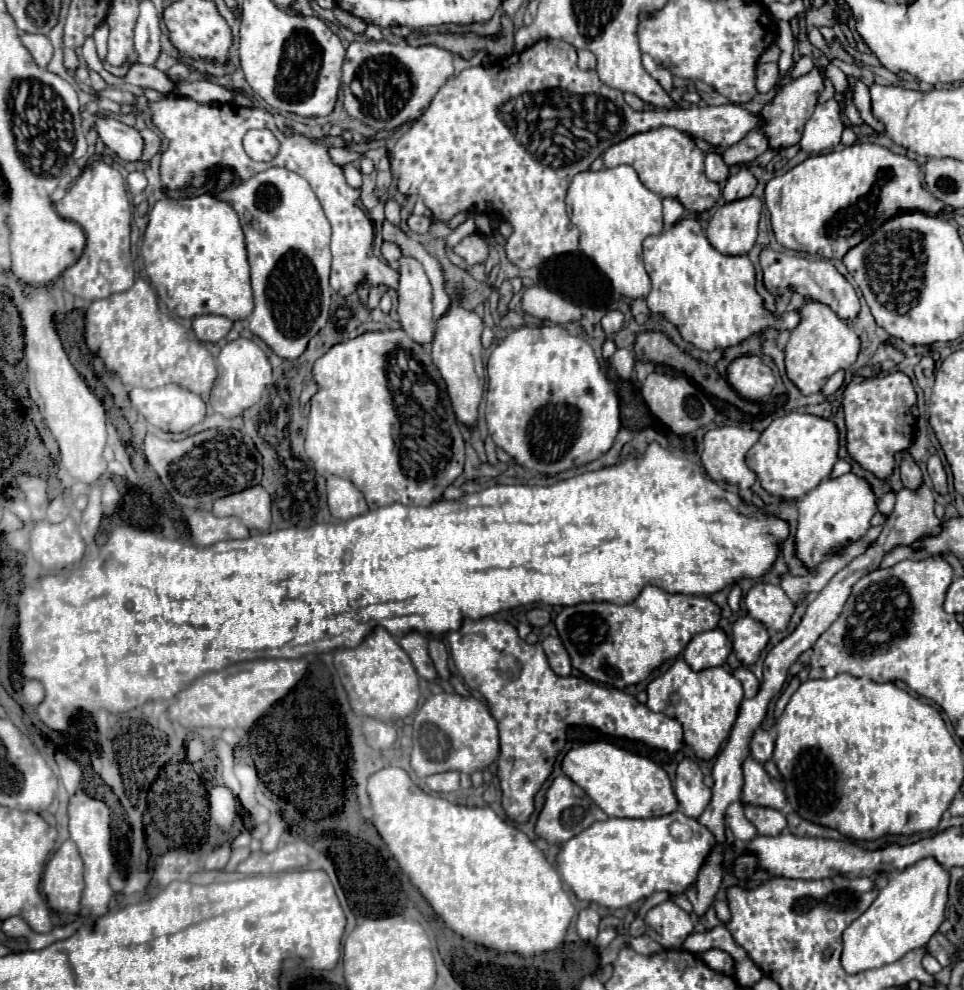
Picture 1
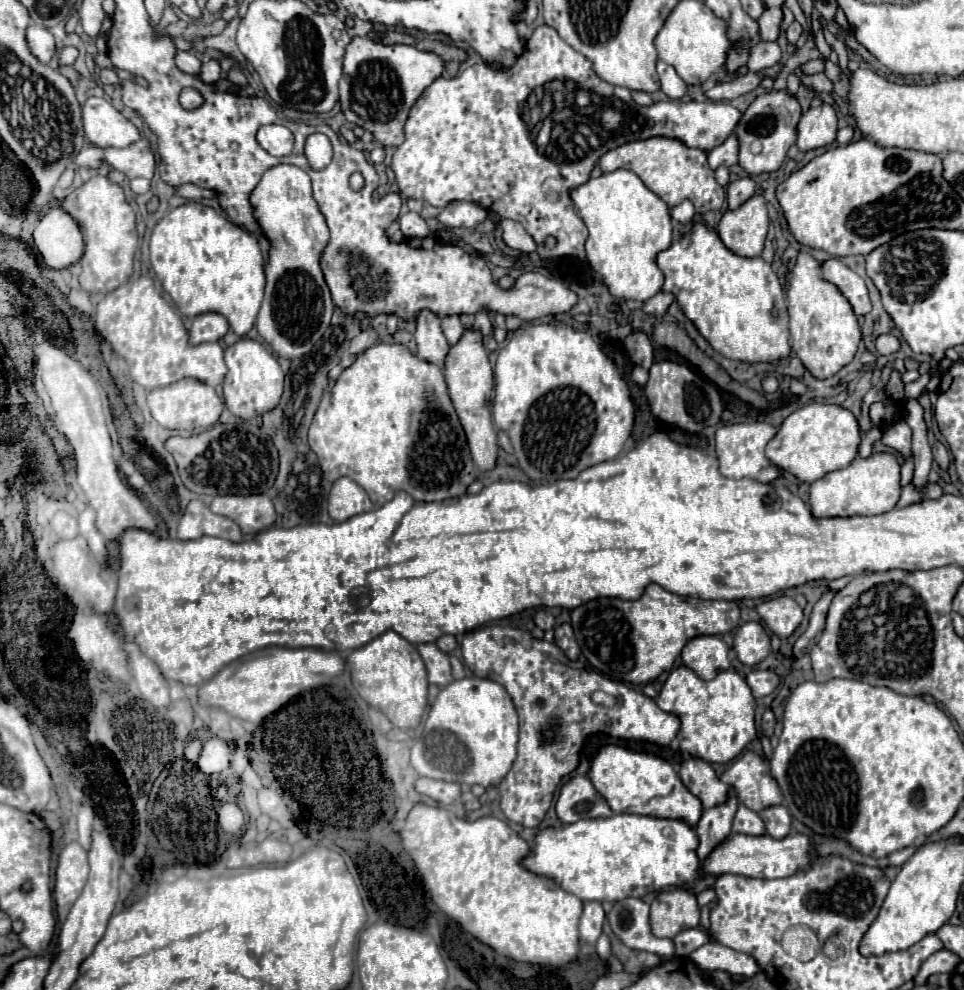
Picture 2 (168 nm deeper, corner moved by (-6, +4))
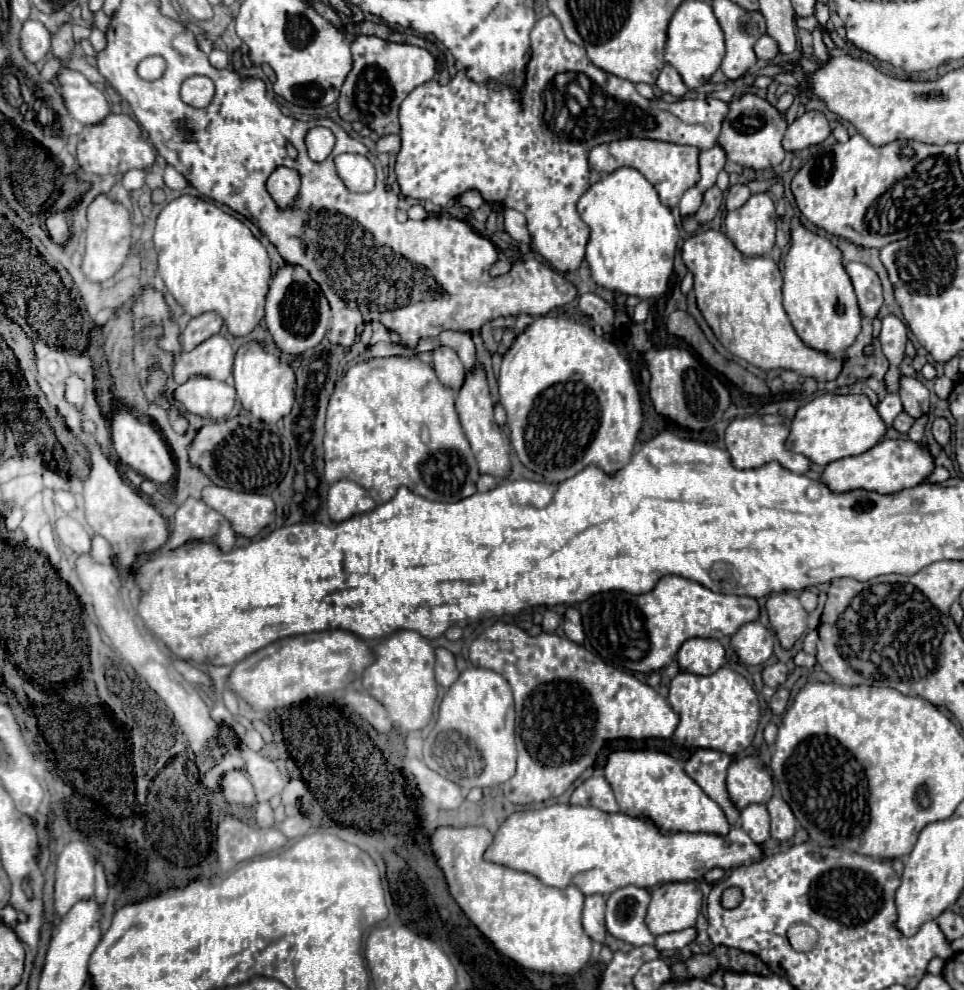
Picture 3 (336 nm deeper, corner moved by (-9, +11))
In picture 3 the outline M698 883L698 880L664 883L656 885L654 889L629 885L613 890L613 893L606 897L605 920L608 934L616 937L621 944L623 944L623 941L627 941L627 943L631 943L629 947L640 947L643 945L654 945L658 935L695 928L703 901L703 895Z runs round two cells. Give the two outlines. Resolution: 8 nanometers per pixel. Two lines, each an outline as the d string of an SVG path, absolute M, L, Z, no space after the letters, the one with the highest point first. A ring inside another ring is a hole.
M698 880L656 885L645 917L646 928L654 936L695 928L703 895Z
M629 885L613 890L613 893L606 897L605 920L608 934L616 937L621 944L623 944L623 941L631 943L629 947L654 945L656 936L650 933L649 928L646 928L645 925L645 917L650 902L651 889L648 888Z

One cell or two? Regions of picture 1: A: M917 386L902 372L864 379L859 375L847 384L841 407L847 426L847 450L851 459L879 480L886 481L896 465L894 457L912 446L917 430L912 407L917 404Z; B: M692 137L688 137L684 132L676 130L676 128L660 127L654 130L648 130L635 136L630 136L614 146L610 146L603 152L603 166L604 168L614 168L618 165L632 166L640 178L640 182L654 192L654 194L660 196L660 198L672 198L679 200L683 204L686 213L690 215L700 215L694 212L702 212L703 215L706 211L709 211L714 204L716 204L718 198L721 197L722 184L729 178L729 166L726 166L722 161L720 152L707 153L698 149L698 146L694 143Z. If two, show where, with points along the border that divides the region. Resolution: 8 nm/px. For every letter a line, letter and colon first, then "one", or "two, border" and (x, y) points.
A: one
B: two, border (705, 155), (705, 175), (721, 184)

